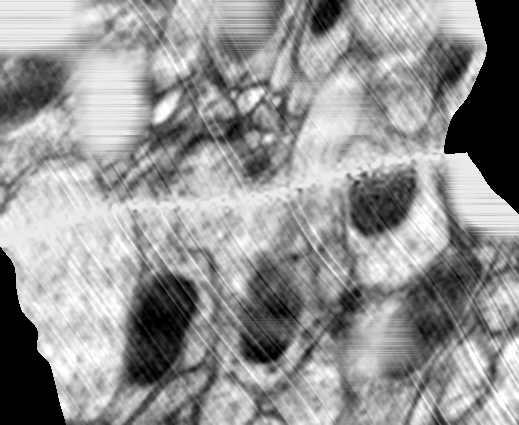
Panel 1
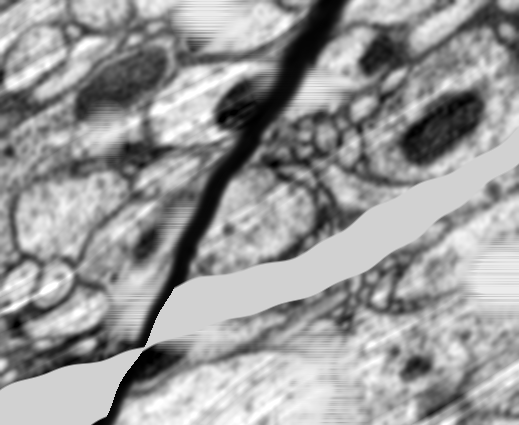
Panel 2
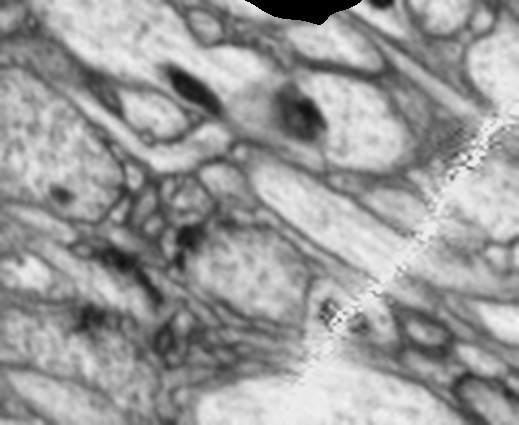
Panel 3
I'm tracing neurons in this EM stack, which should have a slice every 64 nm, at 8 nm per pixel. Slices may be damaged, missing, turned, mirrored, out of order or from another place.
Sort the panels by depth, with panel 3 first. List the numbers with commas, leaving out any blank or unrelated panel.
3, 2, 1

